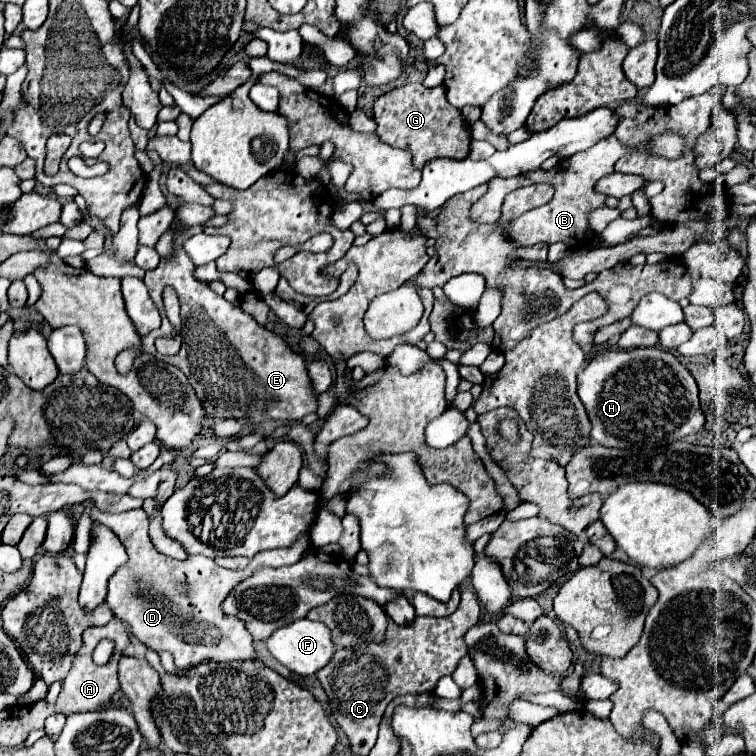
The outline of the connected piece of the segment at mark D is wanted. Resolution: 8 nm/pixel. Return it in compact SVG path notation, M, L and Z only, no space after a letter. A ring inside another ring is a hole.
M94 509L92 521L110 527L118 535L130 557L128 563L120 567L108 581L108 595L106 595L108 607L118 619L122 619L128 625L130 633L146 647L158 653L160 651L172 653L176 669L180 673L208 661L230 663L230 661L256 659L252 635L248 633L248 629L240 619L236 619L234 615L224 615L222 601L232 593L232 589L242 579L252 575L256 569L294 565L304 553L304 547L300 547L300 543L296 543L296 547L292 549L288 547L288 549L260 551L248 563L246 569L230 571L218 567L214 559L200 555L190 555L184 561L176 561L172 557L160 555L148 537L148 517L142 509L124 511L118 515L110 515ZM136 575L148 575L148 579L152 579L152 587L144 587L144 583L140 583ZM180 581L192 585L192 591L188 595L180 595L176 587L172 587L172 583L180 583Z

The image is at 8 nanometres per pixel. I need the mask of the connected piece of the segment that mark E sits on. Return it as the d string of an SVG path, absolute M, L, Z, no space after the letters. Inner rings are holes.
M174 241L172 243L172 255L162 257L160 265L154 271L146 271L146 287L160 309L160 295L166 285L174 287L180 305L182 305L182 319L184 319L184 343L180 353L172 357L164 357L166 363L172 363L180 367L194 387L196 395L204 403L206 413L212 413L214 417L226 419L226 417L250 417L250 419L302 419L310 413L316 413L318 409L318 395L312 387L306 361L302 355L290 351L290 347L284 343L284 339L266 327L260 327L248 313L244 313L236 303L228 303L224 297L216 295L208 281L200 281L194 277L194 263L188 259L184 247Z

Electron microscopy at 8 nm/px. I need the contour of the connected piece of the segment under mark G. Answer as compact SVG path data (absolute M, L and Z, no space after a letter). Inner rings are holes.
M410 83L396 87L382 95L374 103L374 121L378 125L376 135L390 147L408 149L412 153L414 167L422 169L426 161L436 157L464 159L470 153L470 131L462 117L462 111L452 107L446 99L444 87L424 87L420 83Z

